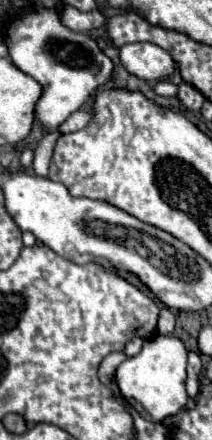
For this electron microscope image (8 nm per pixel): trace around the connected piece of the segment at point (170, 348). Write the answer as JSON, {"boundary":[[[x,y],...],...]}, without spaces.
{"boundary":[[[156,335],[146,339],[142,351],[136,357],[126,359],[116,369],[118,389],[126,401],[136,407],[148,421],[164,421],[166,417],[176,415],[188,403],[186,395],[186,347],[174,335]]]}

